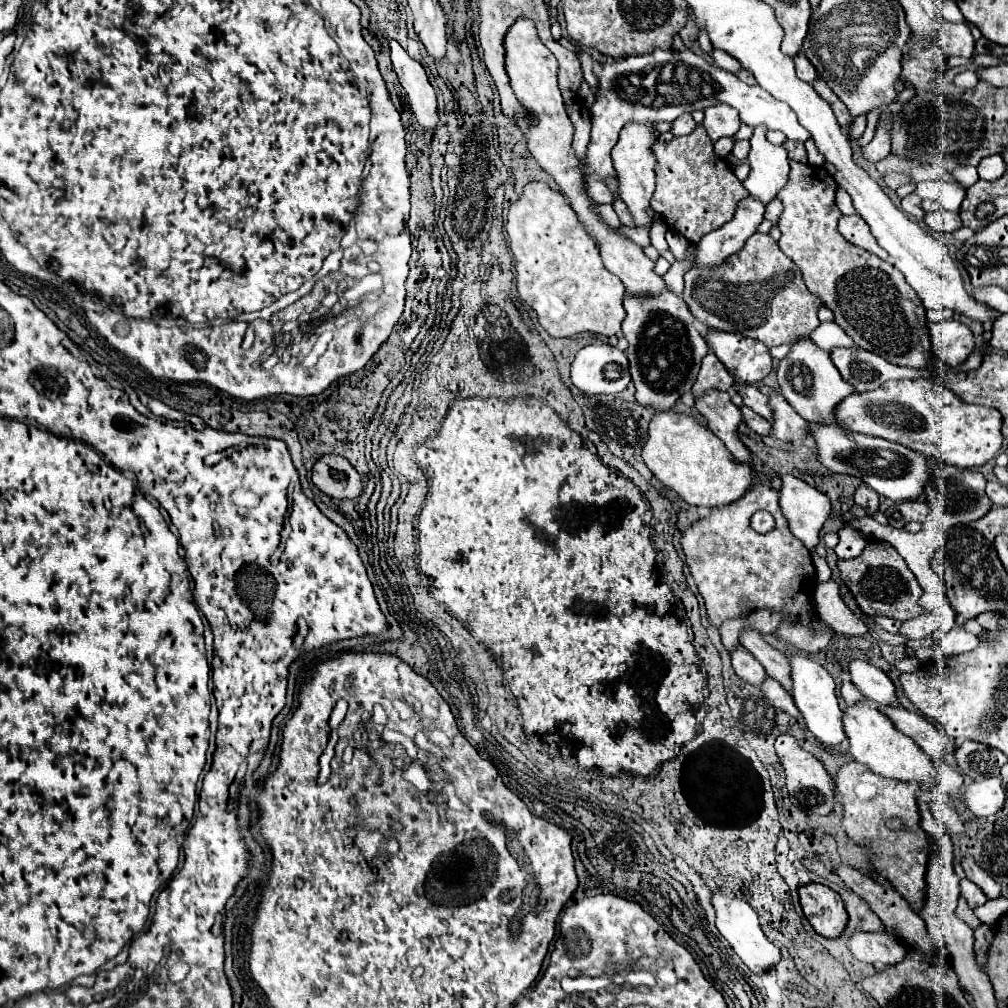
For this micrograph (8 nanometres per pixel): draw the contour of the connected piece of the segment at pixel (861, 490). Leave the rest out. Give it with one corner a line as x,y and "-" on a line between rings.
861,484
861,486
857,488
857,492
855,492
855,504
861,506
861,508
865,508
867,514
873,516
875,510
879,508
879,496
875,494
875,490
871,490
869,486

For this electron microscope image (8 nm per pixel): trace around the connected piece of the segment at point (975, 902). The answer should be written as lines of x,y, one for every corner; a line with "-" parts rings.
967,878
961,880
961,896
967,900
967,904
969,904
971,908
977,908
977,906
981,906
981,904
987,902
987,896
983,894
983,890
979,890
979,888
977,888
971,880
967,880

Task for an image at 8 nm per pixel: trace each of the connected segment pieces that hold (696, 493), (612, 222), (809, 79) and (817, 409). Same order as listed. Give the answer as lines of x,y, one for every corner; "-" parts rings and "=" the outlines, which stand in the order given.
657,412
649,424
649,438
641,456
653,476
691,506
727,506
739,500
753,480
753,468
747,462
737,462
709,428
685,414
=
601,204
601,206
597,206
597,214
599,214
611,228
619,228
622,225
611,204
=
799,52
795,58
795,68
797,68
797,76
807,82
807,84
813,84
813,80
817,78
817,72
813,68
813,64
807,60
807,56
803,56
803,52
=
799,338
791,344
789,354
779,362
777,382
785,400
811,424
819,422
835,422
833,408
849,394
853,394
851,386
843,382
835,364
829,358
829,352
821,350
811,338

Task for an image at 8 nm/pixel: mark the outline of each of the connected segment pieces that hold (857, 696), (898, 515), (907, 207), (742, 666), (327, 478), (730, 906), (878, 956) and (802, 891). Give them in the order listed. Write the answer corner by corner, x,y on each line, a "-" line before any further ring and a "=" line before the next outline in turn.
845,680
843,682
843,688
841,688
841,696
843,696
843,700
847,702
847,704
859,704
861,700
865,702
867,698
849,682
849,680
=
895,502
885,510
885,516
893,528
903,528
907,522
925,522
929,510
925,502
=
917,194
905,196
905,198
901,200
901,208
903,208
903,212
909,212
911,216
915,216
919,222
925,218
925,212
923,212
923,208
921,208
921,198
919,198
=
735,646
735,650
731,650
731,664
733,664
735,674
749,684
759,686
763,682
763,678
767,676
763,666
743,646
=
327,454
313,464
313,484
331,498
355,498
361,494
361,476
355,468
335,454
=
717,890
717,892
713,892
713,906
715,906
715,912
717,912
717,922
715,922
717,930
731,944
735,954
745,962
745,966
753,974
765,974
779,964
781,950
765,938
765,934
759,926
757,914
755,914
755,910
751,910
751,906
747,906
747,902
743,902
741,898
735,898
727,890
=
855,930
847,940
847,948
857,960
869,962
875,968
883,968
905,958
903,944
889,932
=
823,884
799,886
799,902
805,918
821,936
835,938
847,924
847,912
841,896

